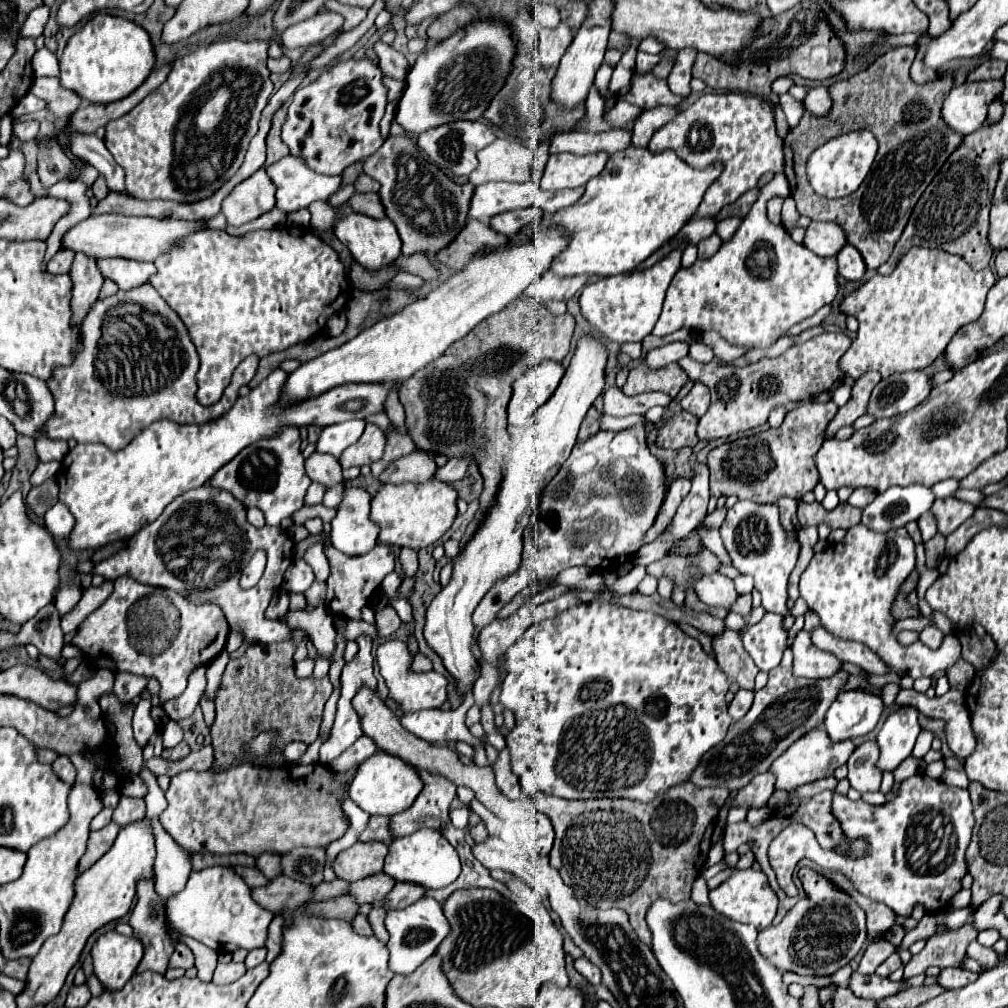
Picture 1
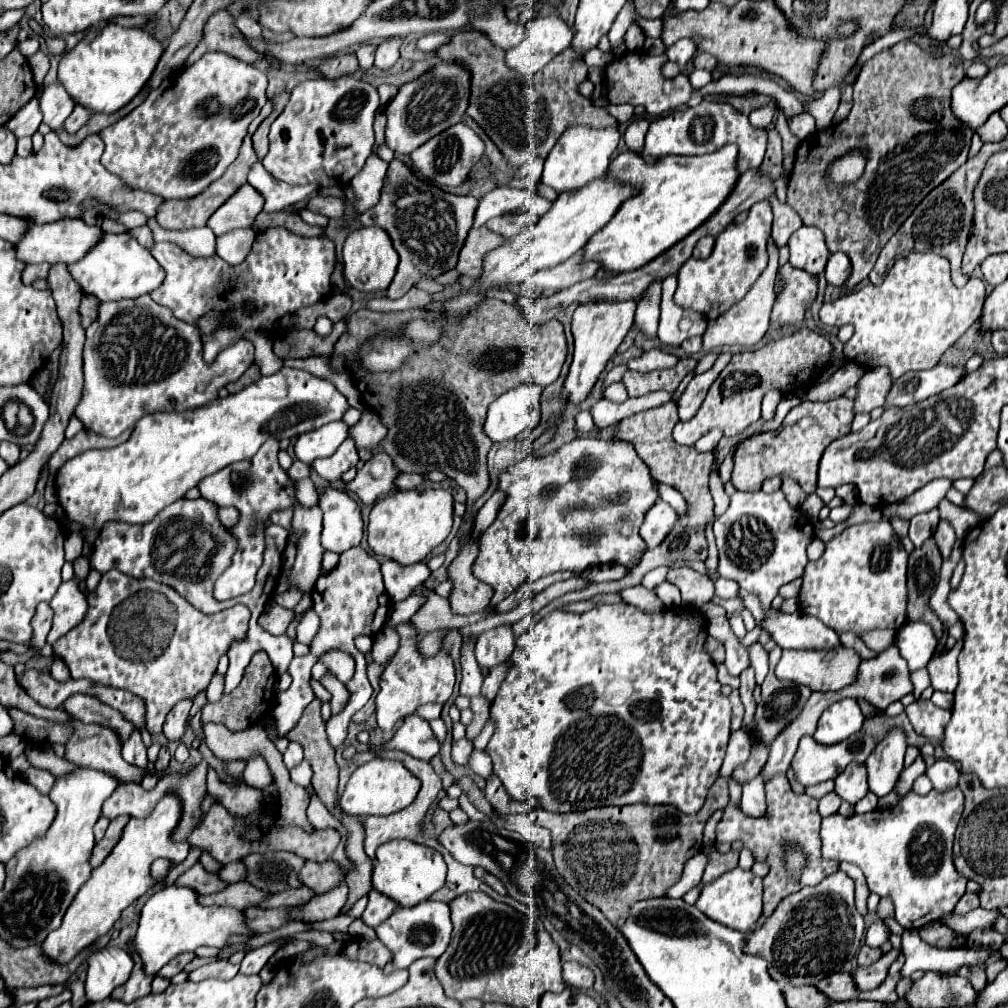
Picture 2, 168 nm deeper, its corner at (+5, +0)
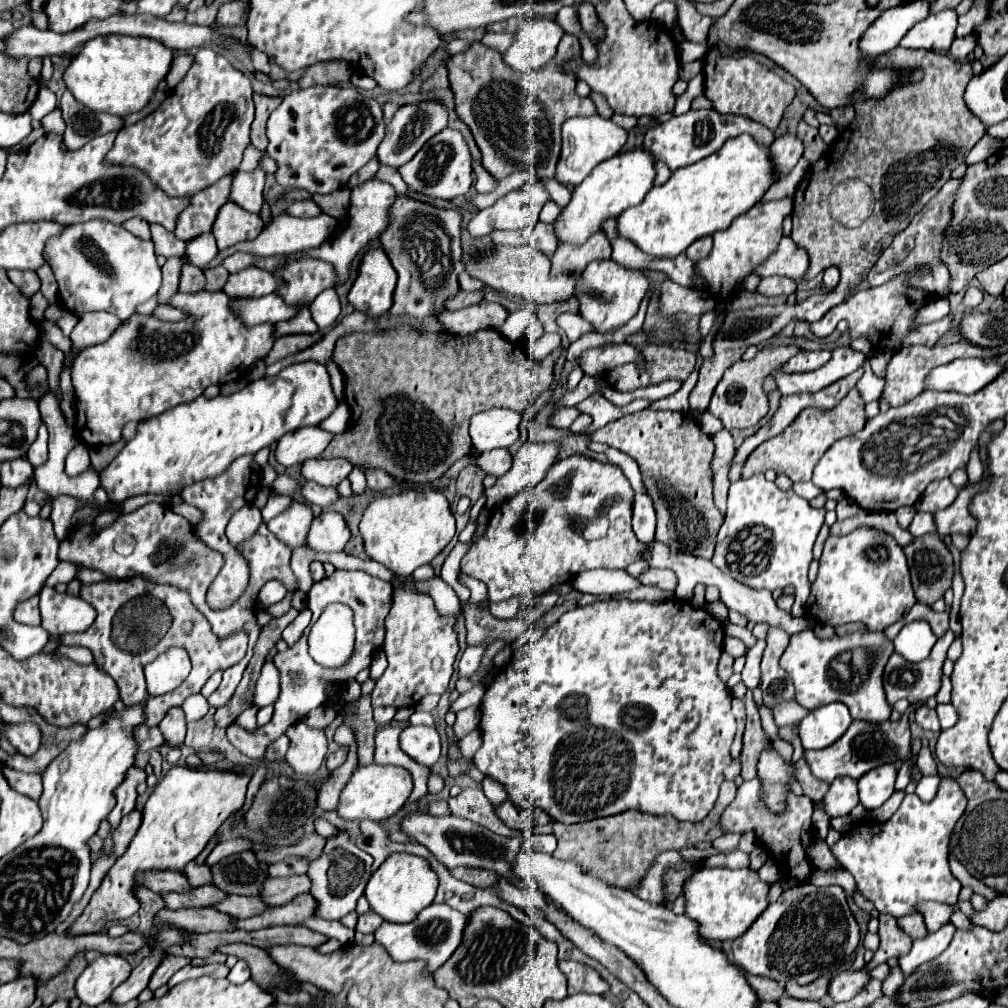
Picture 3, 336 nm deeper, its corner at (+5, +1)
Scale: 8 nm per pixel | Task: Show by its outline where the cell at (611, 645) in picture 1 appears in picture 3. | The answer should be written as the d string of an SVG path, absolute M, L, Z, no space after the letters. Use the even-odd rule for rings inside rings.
M596 601L584 607L566 611L556 623L552 623L542 639L536 643L526 643L520 647L512 661L504 667L504 673L498 673L492 685L486 689L480 705L480 729L482 729L482 747L476 751L474 761L484 775L494 777L504 785L510 801L516 807L544 809L554 821L560 823L580 823L596 817L616 815L628 809L638 809L652 815L670 813L678 821L702 821L718 799L718 789L724 781L724 769L732 763L730 745L736 733L736 719L730 713L732 695L726 685L716 675L718 657L722 651L724 627L716 621L706 609L696 609L688 601Z

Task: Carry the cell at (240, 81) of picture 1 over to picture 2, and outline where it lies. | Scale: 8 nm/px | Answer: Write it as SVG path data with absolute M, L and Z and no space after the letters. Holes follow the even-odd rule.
M206 52L190 68L168 76L160 84L160 88L152 90L148 98L126 118L100 132L106 144L100 162L108 172L122 178L130 188L152 192L156 196L162 196L164 200L198 196L236 160L250 122L260 114L262 106L268 100L266 86L266 76L252 64L236 60L234 56L224 52Z

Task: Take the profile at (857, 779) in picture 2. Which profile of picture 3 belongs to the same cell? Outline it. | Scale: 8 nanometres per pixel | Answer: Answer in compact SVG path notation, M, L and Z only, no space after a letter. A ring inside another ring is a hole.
M836 777L822 801L830 817L848 815L858 805L858 781L850 777Z

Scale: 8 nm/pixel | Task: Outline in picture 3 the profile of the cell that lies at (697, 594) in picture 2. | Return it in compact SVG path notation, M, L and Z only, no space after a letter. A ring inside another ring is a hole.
M648 569L638 579L642 581L642 585L656 585L658 589L666 591L674 591L678 585L678 577L672 569Z

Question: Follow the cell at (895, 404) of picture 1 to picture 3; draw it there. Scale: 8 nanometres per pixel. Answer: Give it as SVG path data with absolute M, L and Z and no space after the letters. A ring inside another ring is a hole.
M954 359L952 363L934 367L924 379L924 385L934 391L958 391L970 395L996 379L1002 369L1004 365L986 363L984 359Z

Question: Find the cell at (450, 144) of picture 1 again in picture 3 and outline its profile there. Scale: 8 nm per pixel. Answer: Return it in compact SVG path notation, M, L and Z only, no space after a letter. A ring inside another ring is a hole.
M450 127L440 131L440 135L432 137L424 145L424 151L420 151L420 155L416 155L416 159L408 161L398 171L400 171L402 179L408 183L410 193L416 191L416 193L432 195L432 197L440 197L440 199L460 197L460 195L468 193L468 189L474 183L474 179L472 179L472 155L470 155L468 143L460 131L454 131Z

